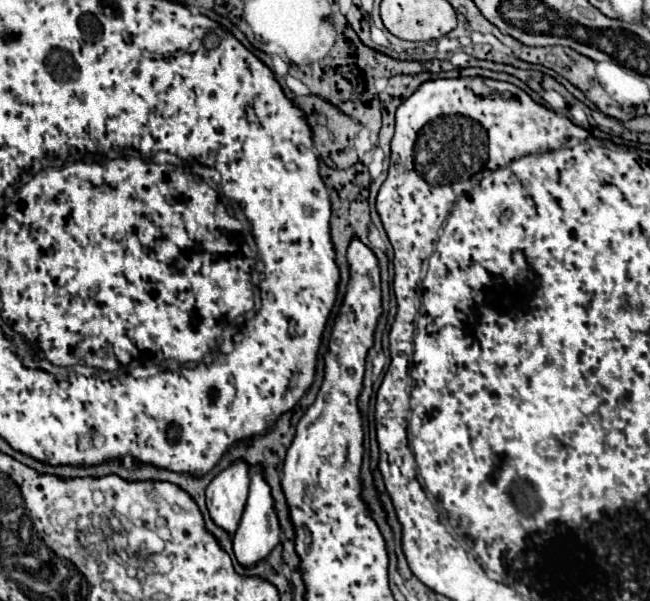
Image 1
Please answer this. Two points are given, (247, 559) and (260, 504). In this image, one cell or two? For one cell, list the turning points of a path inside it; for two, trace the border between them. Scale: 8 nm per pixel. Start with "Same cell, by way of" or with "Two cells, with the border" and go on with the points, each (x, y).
Same cell, by way of (258, 532)

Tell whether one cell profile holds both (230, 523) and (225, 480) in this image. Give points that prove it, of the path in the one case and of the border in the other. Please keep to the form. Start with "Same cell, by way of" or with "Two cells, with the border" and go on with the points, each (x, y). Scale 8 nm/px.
Same cell, by way of (233, 505)

